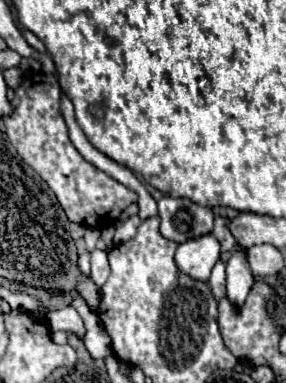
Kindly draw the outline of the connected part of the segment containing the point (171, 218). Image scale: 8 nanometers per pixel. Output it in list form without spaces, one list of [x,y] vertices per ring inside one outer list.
[[[163,195],[159,199],[159,217],[161,217],[161,235],[177,243],[213,231],[211,207],[197,205],[183,197]]]

